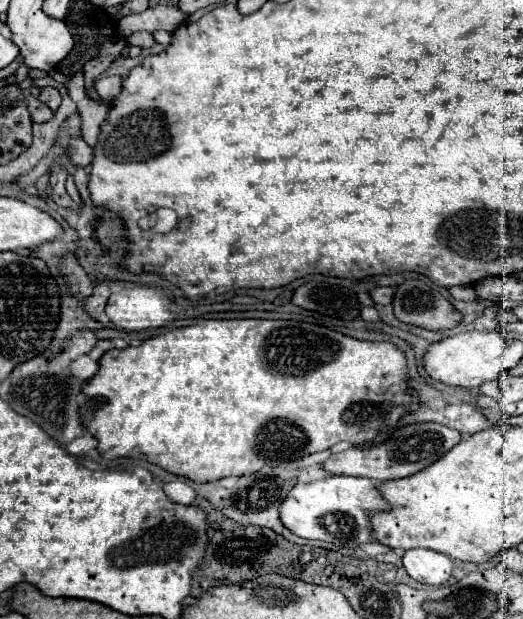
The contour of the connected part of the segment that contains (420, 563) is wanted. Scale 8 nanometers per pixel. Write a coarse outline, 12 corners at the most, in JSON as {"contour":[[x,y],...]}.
{"contour":[[432,549],[402,557],[408,575],[426,585],[444,585],[454,559]]}

